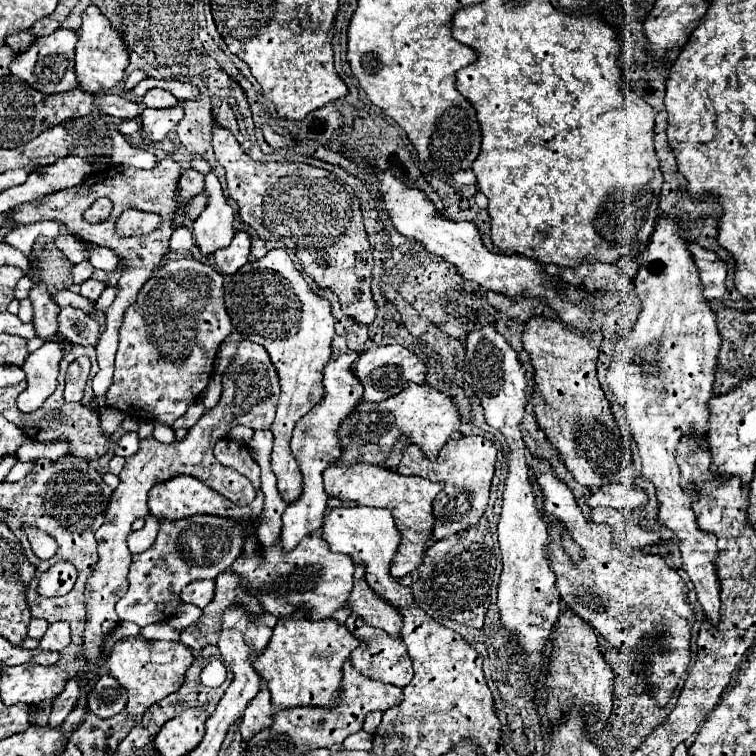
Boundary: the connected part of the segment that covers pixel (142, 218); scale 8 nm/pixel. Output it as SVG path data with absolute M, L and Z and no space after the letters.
M128 209L116 221L116 231L124 237L146 235L146 233L152 233L160 221L162 221L160 215L144 213L144 211L138 211L138 209Z

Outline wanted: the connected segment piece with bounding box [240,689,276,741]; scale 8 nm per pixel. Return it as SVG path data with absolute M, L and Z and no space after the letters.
M262 689L252 703L246 707L246 713L242 717L240 723L240 733L244 741L250 741L260 729L268 729L272 725L272 717L274 717L276 709L270 703L270 693L268 689Z

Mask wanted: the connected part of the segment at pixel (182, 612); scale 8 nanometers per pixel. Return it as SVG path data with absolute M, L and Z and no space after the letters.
M180 603L176 613L170 617L170 625L178 631L184 631L186 627L190 627L198 617L202 615L202 609L196 605L188 605L188 603Z

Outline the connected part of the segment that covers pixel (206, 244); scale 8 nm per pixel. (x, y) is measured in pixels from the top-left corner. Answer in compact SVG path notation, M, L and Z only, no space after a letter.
M214 173L206 175L204 191L210 195L210 201L204 213L194 221L192 229L194 229L194 239L200 253L214 255L218 249L228 247L234 237L234 229L232 229L234 211L226 203L220 181Z

